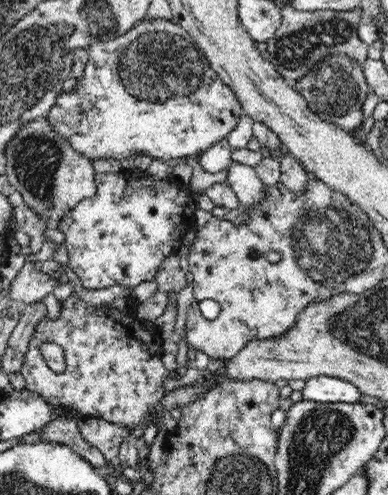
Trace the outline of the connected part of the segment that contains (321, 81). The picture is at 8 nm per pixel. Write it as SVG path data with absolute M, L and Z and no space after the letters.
M346 55L326 57L303 79L296 81L294 87L309 102L309 107L325 120L335 122L347 131L362 124L362 104L371 88L364 78L361 66Z

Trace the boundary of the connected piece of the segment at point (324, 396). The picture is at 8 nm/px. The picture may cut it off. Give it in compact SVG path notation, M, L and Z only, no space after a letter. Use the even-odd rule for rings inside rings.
M319 376L308 379L303 390L303 398L316 402L358 403L362 402L361 392L343 378Z

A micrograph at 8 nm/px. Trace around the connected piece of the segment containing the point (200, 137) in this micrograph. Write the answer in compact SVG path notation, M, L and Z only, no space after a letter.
M148 18L138 21L126 34L113 38L109 42L98 42L90 45L88 48L89 58L85 63L83 75L77 78L77 84L70 92L62 90L50 108L46 116L52 130L60 134L67 140L72 149L78 152L82 157L88 158L90 161L114 159L122 161L125 158L135 155L152 157L154 160L162 162L171 161L176 158L198 157L202 153L209 150L216 142L221 142L231 134L231 130L238 124L238 118L242 116L243 108L240 106L239 100L236 98L232 89L212 70L206 55L197 48L194 38L182 28L180 24L171 19Z

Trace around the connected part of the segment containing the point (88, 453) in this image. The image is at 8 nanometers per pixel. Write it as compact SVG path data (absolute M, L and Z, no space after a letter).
M59 417L40 431L43 431L42 441L50 440L52 443L65 444L96 468L105 467L111 461L102 451L82 439L74 420Z

